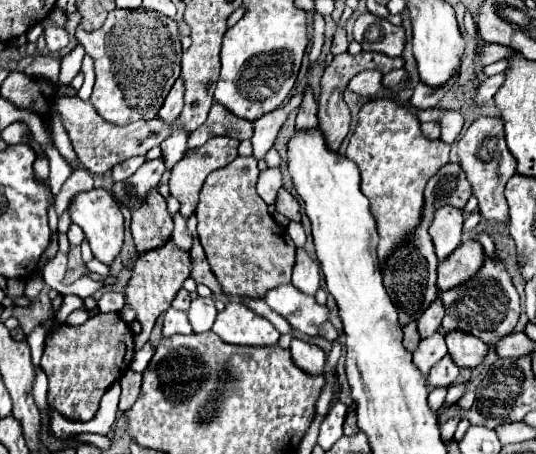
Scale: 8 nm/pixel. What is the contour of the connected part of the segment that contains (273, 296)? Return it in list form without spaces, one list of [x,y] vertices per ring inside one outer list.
[[[280,285],[272,289],[264,301],[274,309],[278,315],[282,315],[296,331],[316,337],[318,327],[328,319],[328,305],[316,303],[312,295],[300,293],[294,285]]]

